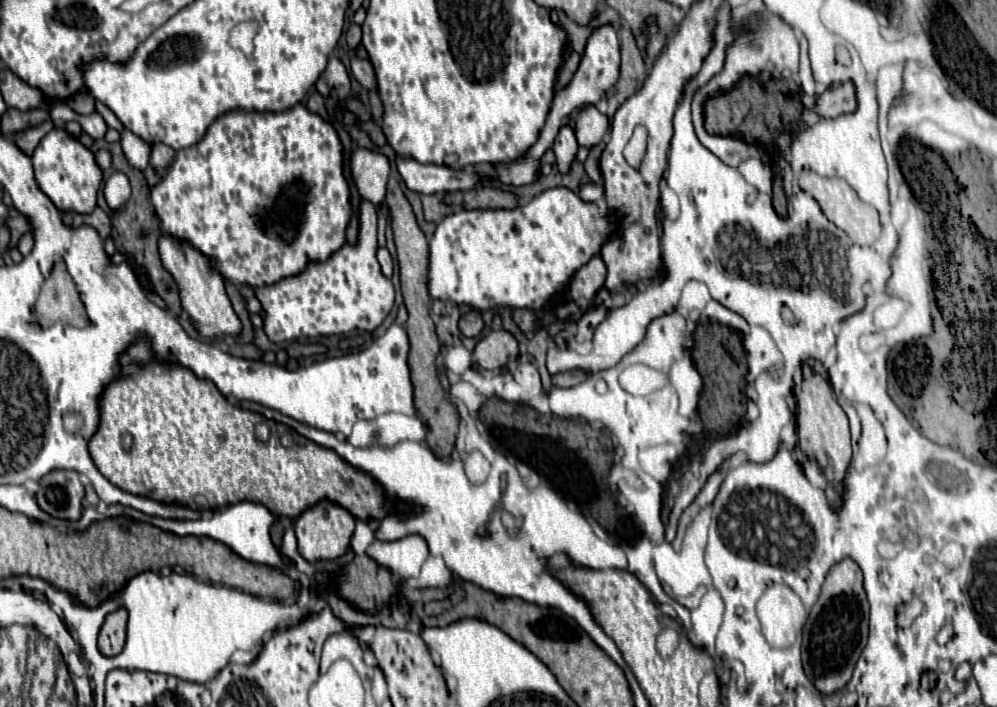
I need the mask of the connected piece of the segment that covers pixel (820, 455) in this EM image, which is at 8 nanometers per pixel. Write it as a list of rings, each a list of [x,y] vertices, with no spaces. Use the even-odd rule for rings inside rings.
[[[821,374],[803,378],[801,390],[797,394],[797,426],[799,426],[799,446],[809,456],[815,458],[821,468],[825,468],[829,482],[837,484],[851,460],[851,440],[849,440],[849,420],[843,408],[837,404],[829,382]]]

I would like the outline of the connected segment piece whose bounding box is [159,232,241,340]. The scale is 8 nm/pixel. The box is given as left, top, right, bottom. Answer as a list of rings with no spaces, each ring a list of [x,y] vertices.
[[[159,232],[159,254],[163,260],[163,266],[173,274],[179,290],[181,290],[181,304],[189,312],[191,320],[195,322],[201,336],[223,340],[227,334],[239,334],[241,322],[237,314],[231,308],[231,302],[225,294],[223,278],[219,270],[213,266],[211,258],[193,248],[189,242],[179,240],[175,236],[169,236],[165,232]]]

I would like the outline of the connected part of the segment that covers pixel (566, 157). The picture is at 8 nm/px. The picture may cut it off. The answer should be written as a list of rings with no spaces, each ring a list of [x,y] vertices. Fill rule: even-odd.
[[[561,126],[555,142],[553,142],[553,152],[557,156],[557,166],[561,172],[567,172],[571,162],[575,160],[575,152],[577,152],[579,144],[575,140],[575,132],[571,126]]]

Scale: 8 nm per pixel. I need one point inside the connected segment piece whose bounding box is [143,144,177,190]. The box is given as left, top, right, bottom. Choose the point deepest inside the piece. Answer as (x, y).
(161, 157)

